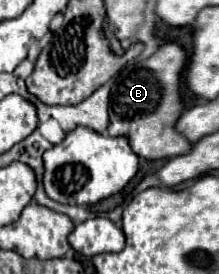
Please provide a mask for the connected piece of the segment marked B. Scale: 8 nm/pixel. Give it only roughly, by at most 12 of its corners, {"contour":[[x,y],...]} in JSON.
{"contour":[[178,43],[126,65],[110,93],[108,135],[156,161],[192,149]]}

